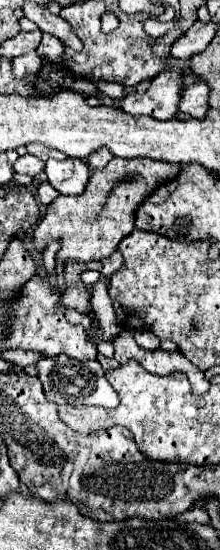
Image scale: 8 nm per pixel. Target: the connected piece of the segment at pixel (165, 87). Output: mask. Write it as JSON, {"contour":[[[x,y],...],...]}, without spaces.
{"contour":[[[167,68],[153,78],[147,92],[129,92],[119,100],[119,108],[131,116],[153,116],[157,120],[171,120],[177,114],[177,104],[183,88],[183,72]]]}

